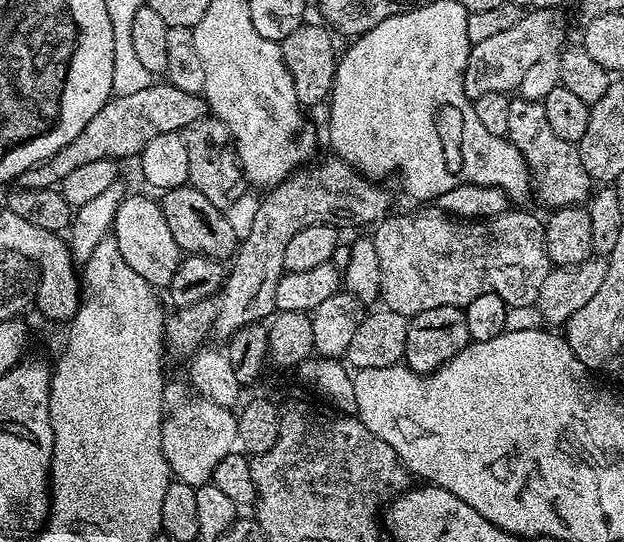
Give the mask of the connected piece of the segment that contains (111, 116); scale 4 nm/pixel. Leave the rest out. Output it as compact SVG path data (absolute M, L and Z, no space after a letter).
M153 81L145 89L137 93L115 95L89 120L89 125L69 141L53 157L25 169L17 180L18 186L24 191L33 189L58 188L73 169L81 169L81 165L89 165L93 161L114 159L134 160L153 141L153 137L161 137L161 133L182 133L193 121L208 118L207 100L202 94L185 93L185 89L177 89L166 81Z

